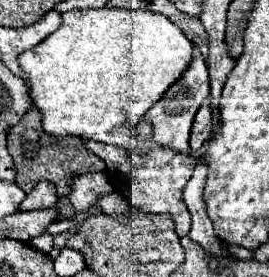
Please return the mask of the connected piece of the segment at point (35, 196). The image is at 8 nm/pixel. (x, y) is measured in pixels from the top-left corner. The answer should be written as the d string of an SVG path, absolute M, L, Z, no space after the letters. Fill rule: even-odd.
M39 183L19 205L21 211L31 211L31 209L47 209L53 207L57 203L57 193L55 193L55 185L53 183Z

